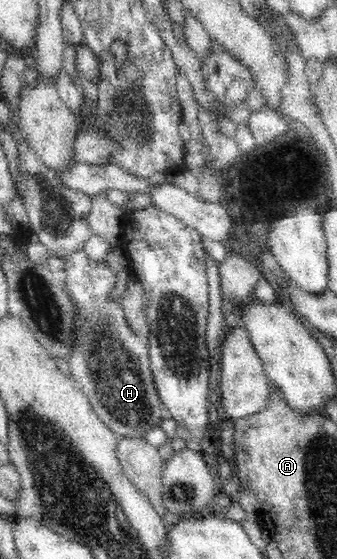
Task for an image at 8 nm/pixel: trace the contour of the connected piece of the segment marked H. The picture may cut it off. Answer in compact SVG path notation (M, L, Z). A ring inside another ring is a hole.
M81 246L65 253L62 260L63 273L57 273L62 277L61 287L75 309L75 319L72 321L72 346L65 357L71 372L70 381L79 392L87 396L97 417L118 437L143 439L151 429L161 428L161 423L168 413L152 375L148 343L131 329L125 317L122 301L113 299L113 293L119 285L119 273L113 267L109 267L105 259L91 259Z

